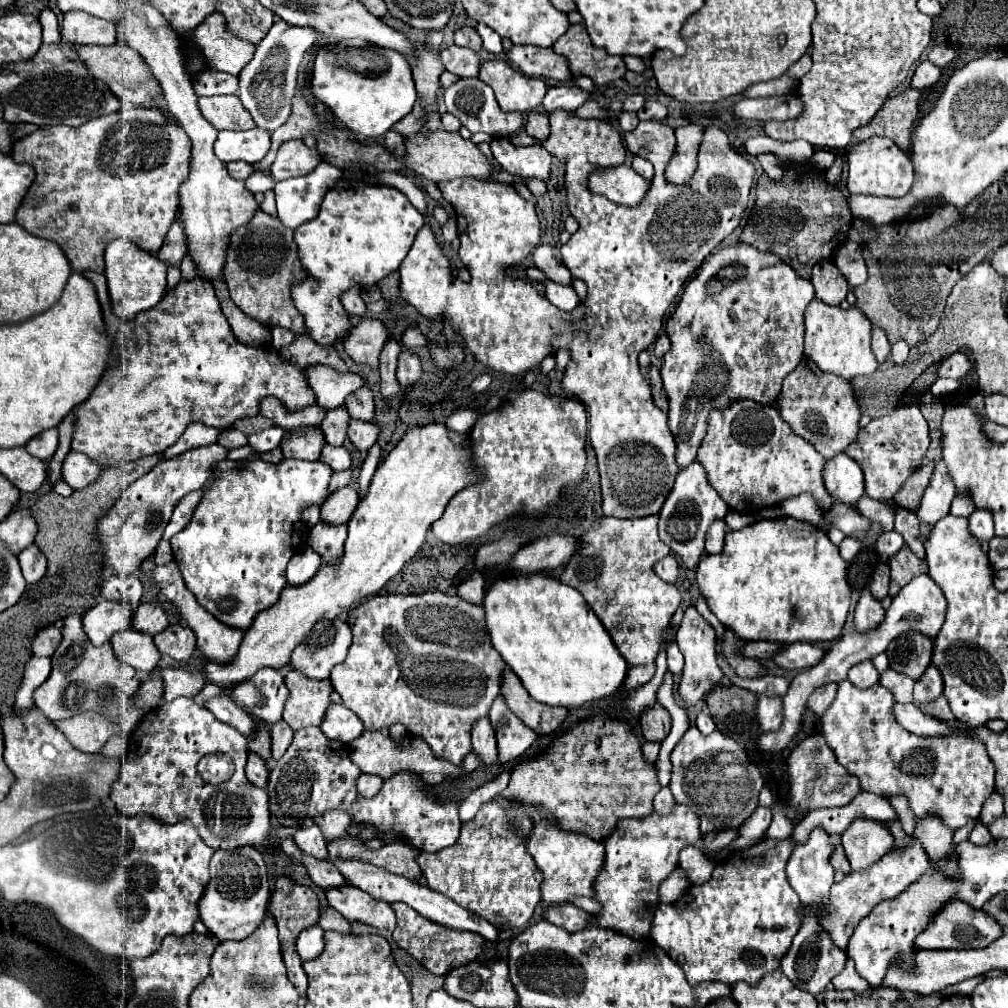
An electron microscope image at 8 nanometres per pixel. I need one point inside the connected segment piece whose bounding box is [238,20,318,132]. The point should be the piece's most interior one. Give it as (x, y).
(267, 84)

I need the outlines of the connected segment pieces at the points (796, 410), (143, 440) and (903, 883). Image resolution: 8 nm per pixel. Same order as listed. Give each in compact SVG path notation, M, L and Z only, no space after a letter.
M804 358L796 370L792 370L784 382L782 392L776 400L780 416L790 424L792 432L808 440L816 452L820 452L826 460L844 452L860 430L860 406L852 388L852 382L828 372L822 372L814 362Z
M200 276L190 282L180 280L156 308L140 312L130 322L122 320L114 342L118 364L106 372L106 378L96 386L92 396L76 408L72 434L72 450L84 452L94 462L100 462L102 468L122 466L124 462L164 452L182 436L190 422L226 430L240 418L256 416L260 400L266 396L280 396L290 412L316 402L314 392L306 384L304 370L286 362L276 348L256 350L234 338L214 294L214 286Z
M914 840L914 844L908 846L908 850L902 848L896 852L888 852L884 858L880 858L880 862L876 862L876 866L870 866L868 870L850 872L842 882L838 882L830 888L828 896L822 898L818 906L800 904L798 916L800 916L800 920L804 920L806 910L812 912L816 916L820 928L832 938L832 942L836 942L838 948L846 950L848 938L852 936L852 930L860 922L860 918L866 918L880 902L896 898L912 882L916 882L916 878L920 878L926 870L928 870L928 856L926 856L924 848L920 846L920 842Z

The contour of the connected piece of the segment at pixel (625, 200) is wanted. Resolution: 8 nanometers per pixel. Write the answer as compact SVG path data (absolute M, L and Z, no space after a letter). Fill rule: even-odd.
M626 162L608 168L596 168L588 176L588 190L602 194L608 200L622 206L636 206L642 202L650 188L650 182L636 174Z

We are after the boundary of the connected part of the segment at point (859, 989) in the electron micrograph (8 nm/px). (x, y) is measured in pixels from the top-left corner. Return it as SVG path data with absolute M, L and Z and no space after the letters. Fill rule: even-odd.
M846 960L844 970L832 978L832 986L836 990L852 990L854 994L866 994L870 990L876 990L874 986L868 986L868 982L864 982L864 978L860 978L860 974L856 974L856 968L852 966L852 960Z

